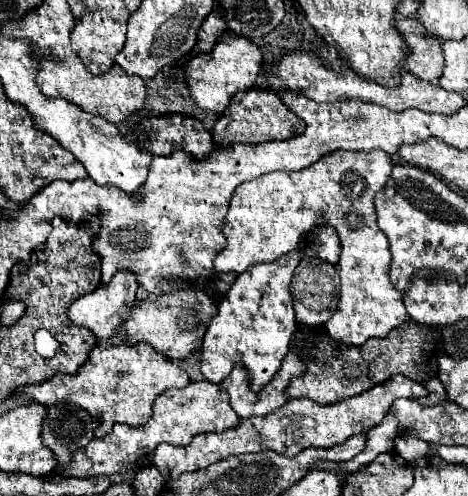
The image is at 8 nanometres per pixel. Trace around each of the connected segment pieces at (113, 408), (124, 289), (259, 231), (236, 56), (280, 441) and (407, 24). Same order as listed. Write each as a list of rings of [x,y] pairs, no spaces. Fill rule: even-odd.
[[[123,344],[111,348],[95,346],[89,352],[85,364],[79,366],[75,374],[57,374],[47,382],[19,388],[13,396],[33,400],[45,406],[53,402],[75,404],[100,420],[94,432],[96,437],[103,437],[109,434],[113,424],[129,424],[139,428],[143,422],[147,422],[147,418],[151,418],[151,408],[159,394],[163,394],[169,388],[183,388],[187,384],[189,376],[175,362],[155,352],[155,348],[147,344]]]
[[[119,270],[107,284],[75,300],[69,308],[69,320],[77,326],[87,326],[97,338],[109,338],[119,330],[121,318],[129,312],[129,306],[135,302],[137,288],[139,284],[135,284],[135,274],[131,274],[131,270]]]
[[[371,150],[371,152],[331,152],[323,156],[319,162],[299,170],[299,172],[269,172],[259,178],[253,178],[249,182],[243,182],[235,188],[229,204],[229,212],[225,216],[223,234],[227,238],[227,244],[213,260],[213,270],[217,274],[233,272],[241,274],[253,264],[263,262],[275,262],[279,256],[289,254],[303,234],[311,232],[317,226],[333,226],[341,238],[341,258],[339,258],[339,306],[337,312],[325,322],[325,330],[329,338],[343,346],[361,346],[369,338],[385,338],[393,328],[403,324],[409,316],[403,306],[403,294],[391,286],[389,280],[389,266],[391,266],[391,254],[389,254],[389,242],[383,230],[377,226],[377,214],[373,206],[373,198],[379,190],[385,188],[385,182],[391,176],[391,158],[383,150]],[[275,184],[283,184],[285,188],[275,190]]]
[[[229,34],[229,40],[221,38],[209,54],[197,54],[187,62],[185,84],[189,86],[191,96],[199,108],[221,114],[229,106],[229,100],[233,98],[233,94],[255,86],[261,66],[263,66],[263,52],[259,44],[255,44],[249,38]]]
[[[397,374],[397,376],[391,376],[391,380],[375,386],[359,396],[353,396],[353,398],[347,398],[343,402],[329,404],[329,406],[315,404],[309,398],[293,398],[287,404],[283,404],[279,410],[275,410],[267,416],[241,418],[239,424],[231,430],[197,434],[187,448],[159,444],[153,454],[153,466],[163,474],[165,480],[175,480],[185,472],[205,470],[213,462],[225,460],[229,456],[239,456],[239,454],[273,450],[277,454],[293,458],[295,454],[299,454],[301,450],[305,450],[309,446],[329,448],[329,446],[345,442],[347,438],[351,438],[355,434],[369,432],[379,422],[383,422],[391,404],[397,398],[423,398],[423,396],[427,396],[427,388],[423,384]]]
[[[397,18],[395,28],[411,48],[405,60],[407,70],[421,80],[437,84],[443,76],[443,48],[439,38],[427,38],[423,24],[415,18]]]

